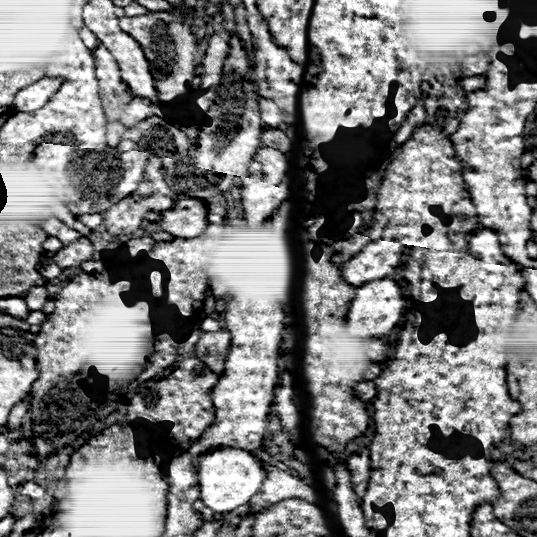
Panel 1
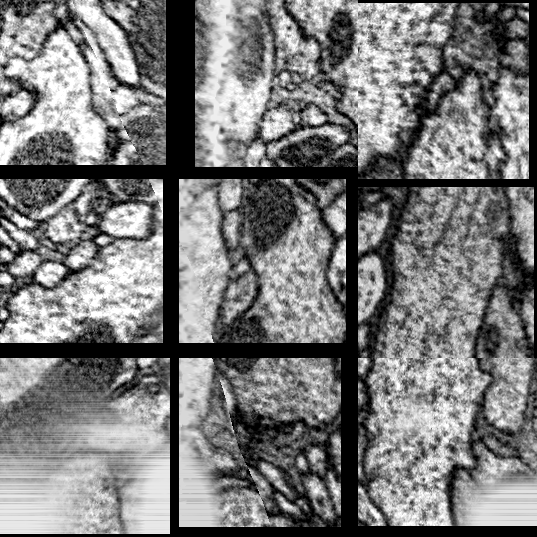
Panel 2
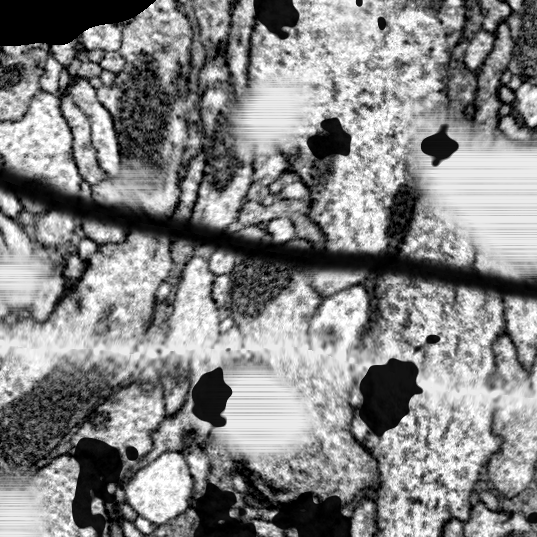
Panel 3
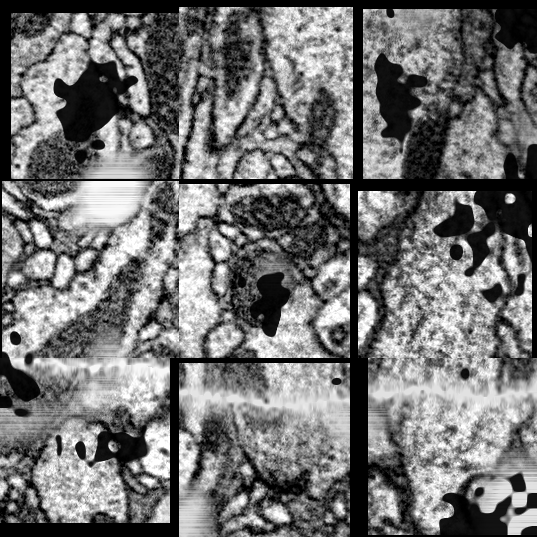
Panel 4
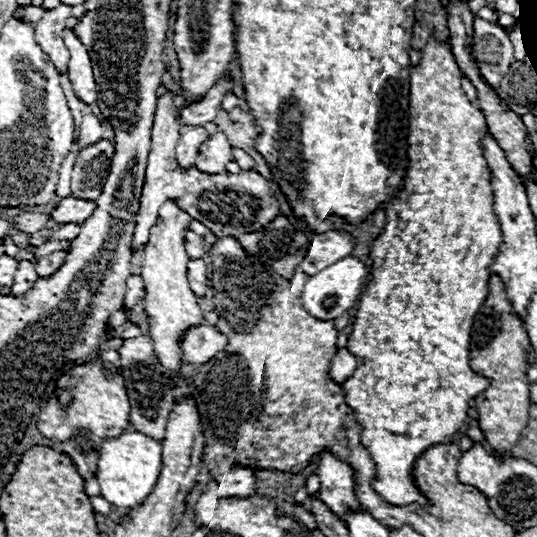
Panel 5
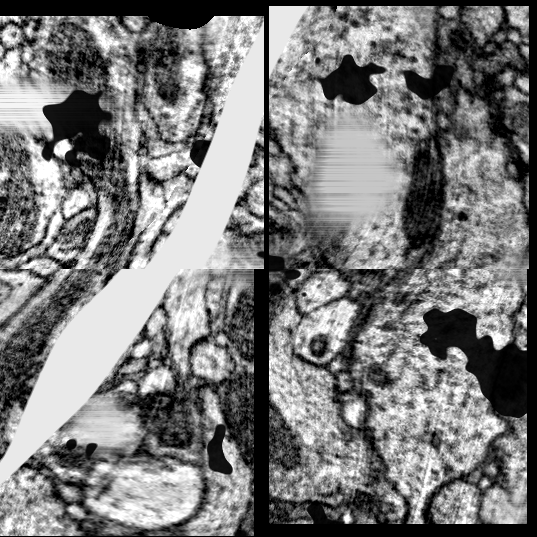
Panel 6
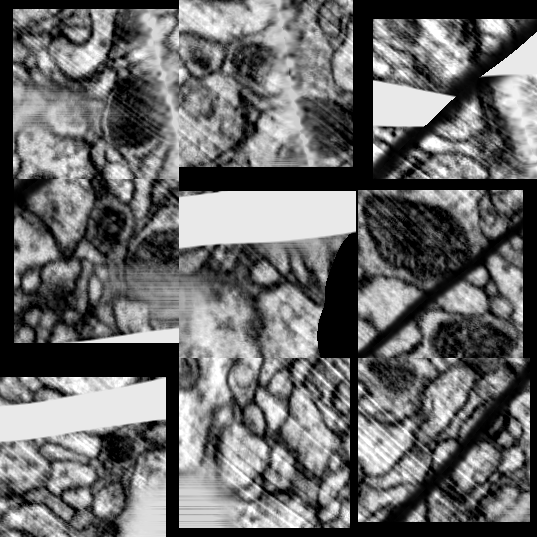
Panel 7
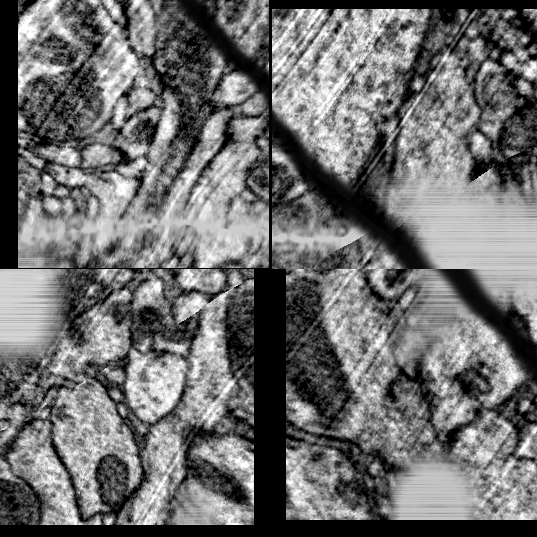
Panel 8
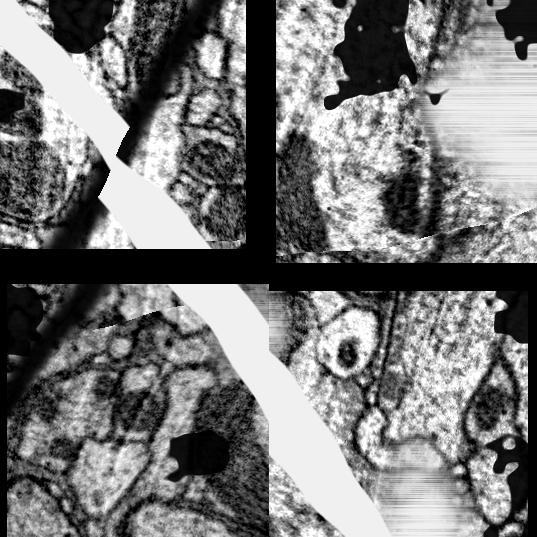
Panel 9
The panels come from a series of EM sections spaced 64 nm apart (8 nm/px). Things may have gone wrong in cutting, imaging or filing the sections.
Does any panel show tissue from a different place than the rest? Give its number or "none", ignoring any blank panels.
7

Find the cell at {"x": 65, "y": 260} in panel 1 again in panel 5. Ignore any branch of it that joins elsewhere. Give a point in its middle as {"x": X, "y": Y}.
{"x": 6, "y": 266}

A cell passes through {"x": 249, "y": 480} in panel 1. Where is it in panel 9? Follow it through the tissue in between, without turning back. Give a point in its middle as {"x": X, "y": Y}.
{"x": 105, "y": 473}

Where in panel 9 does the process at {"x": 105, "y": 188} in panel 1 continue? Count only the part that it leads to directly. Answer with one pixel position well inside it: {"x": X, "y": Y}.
{"x": 22, "y": 131}

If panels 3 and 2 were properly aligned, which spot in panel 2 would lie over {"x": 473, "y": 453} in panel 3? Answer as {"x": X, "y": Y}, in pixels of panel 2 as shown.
{"x": 465, "y": 395}

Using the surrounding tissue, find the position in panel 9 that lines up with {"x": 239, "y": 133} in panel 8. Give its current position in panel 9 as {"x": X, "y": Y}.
{"x": 158, "y": 122}

